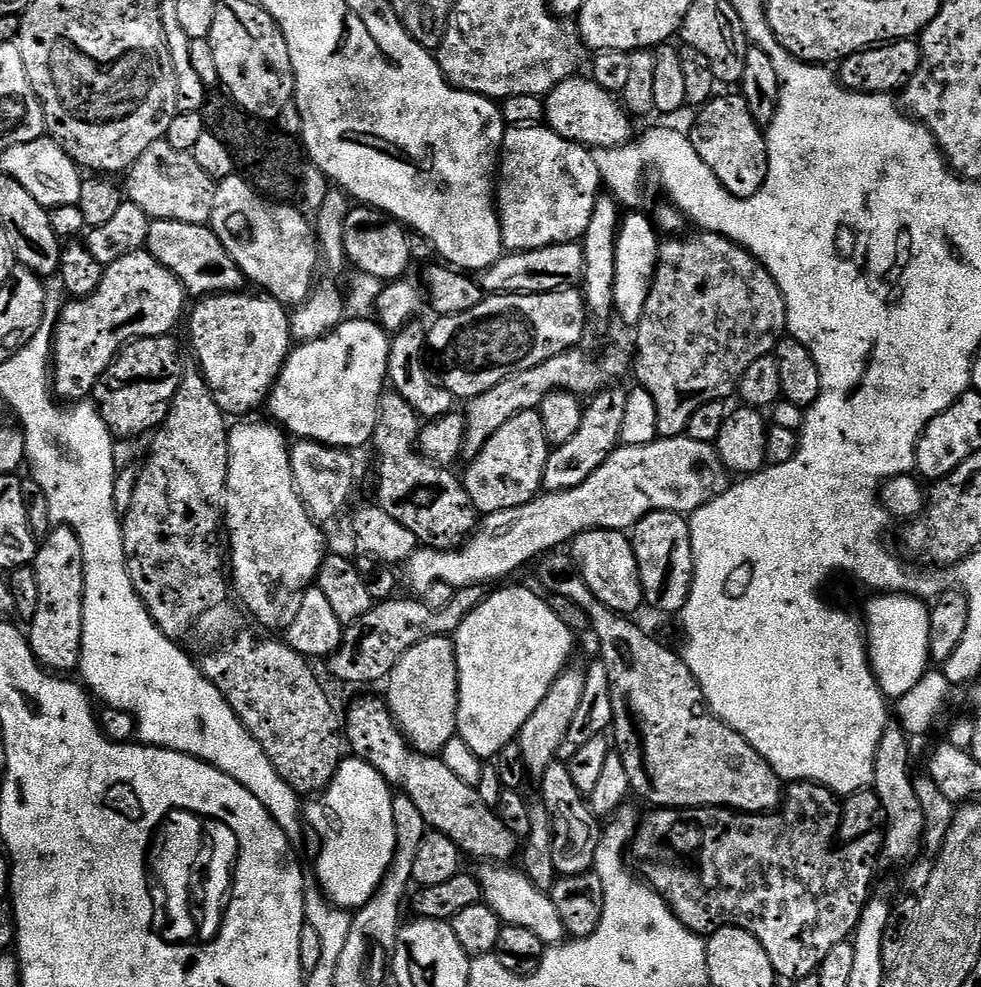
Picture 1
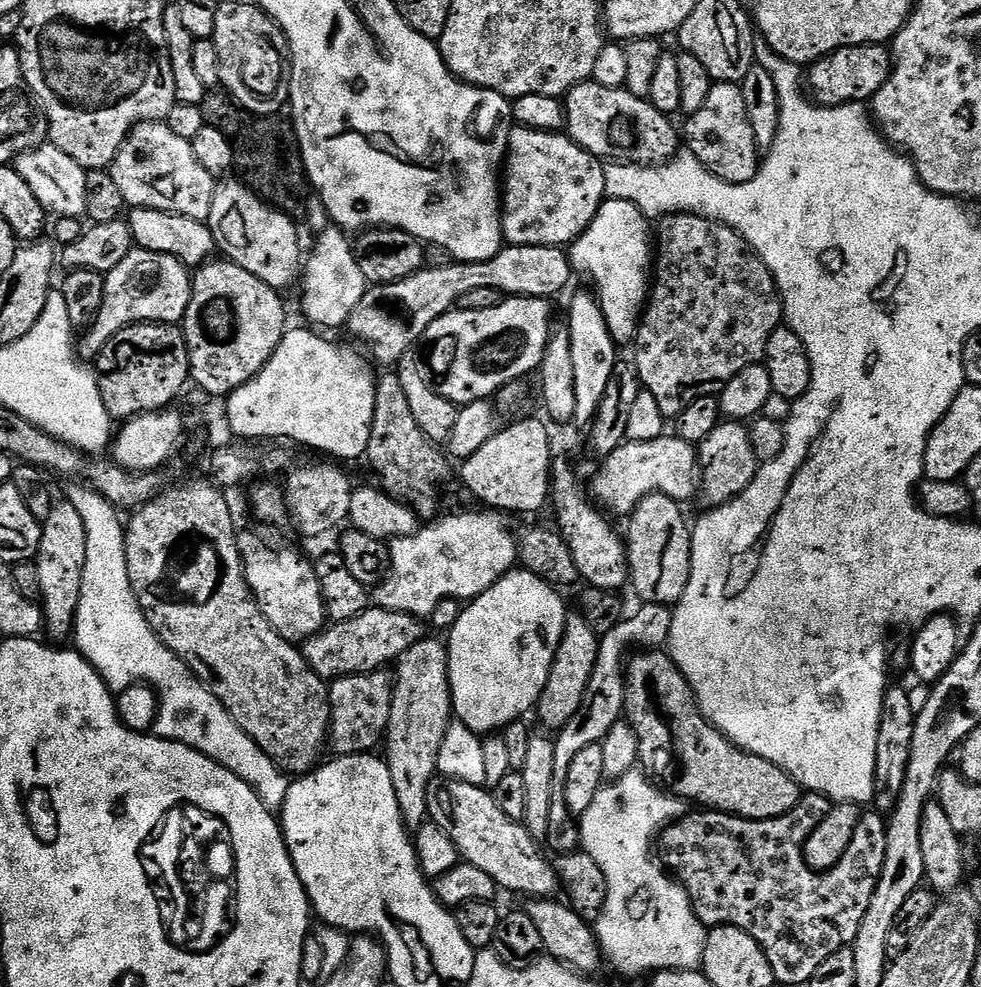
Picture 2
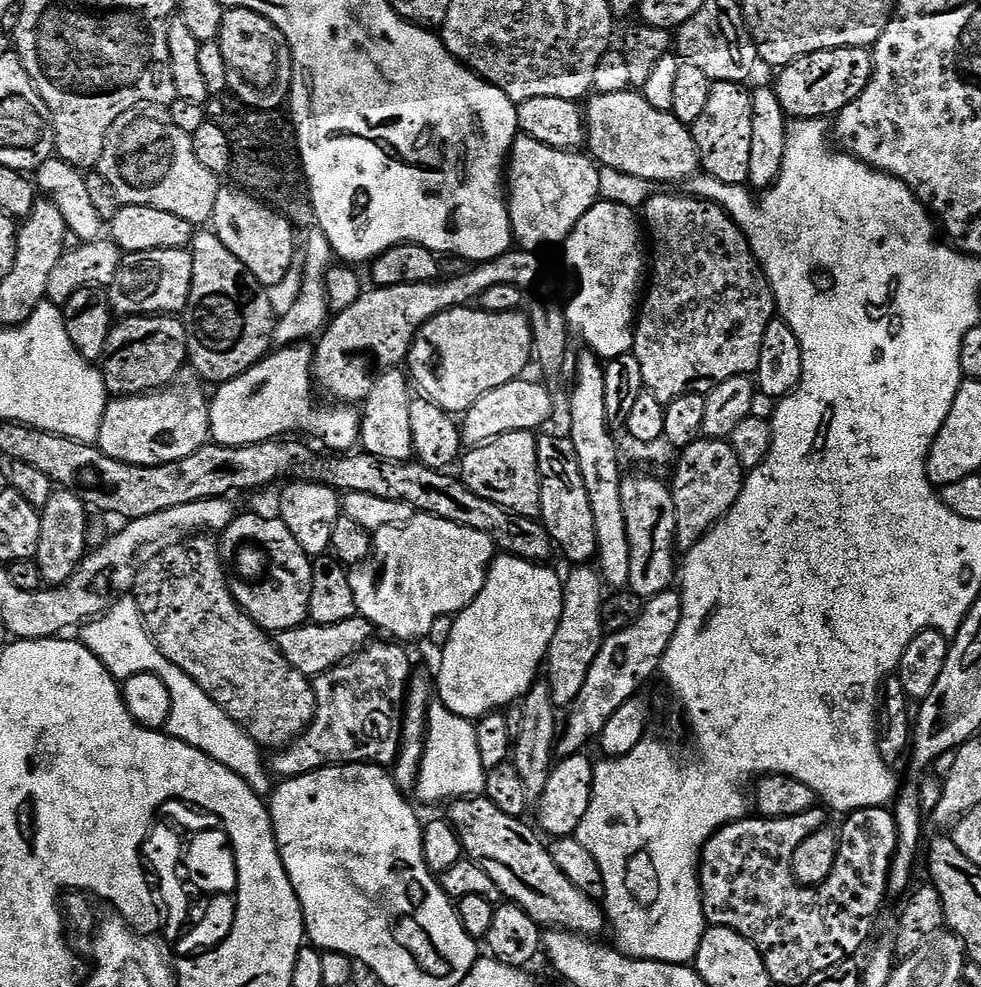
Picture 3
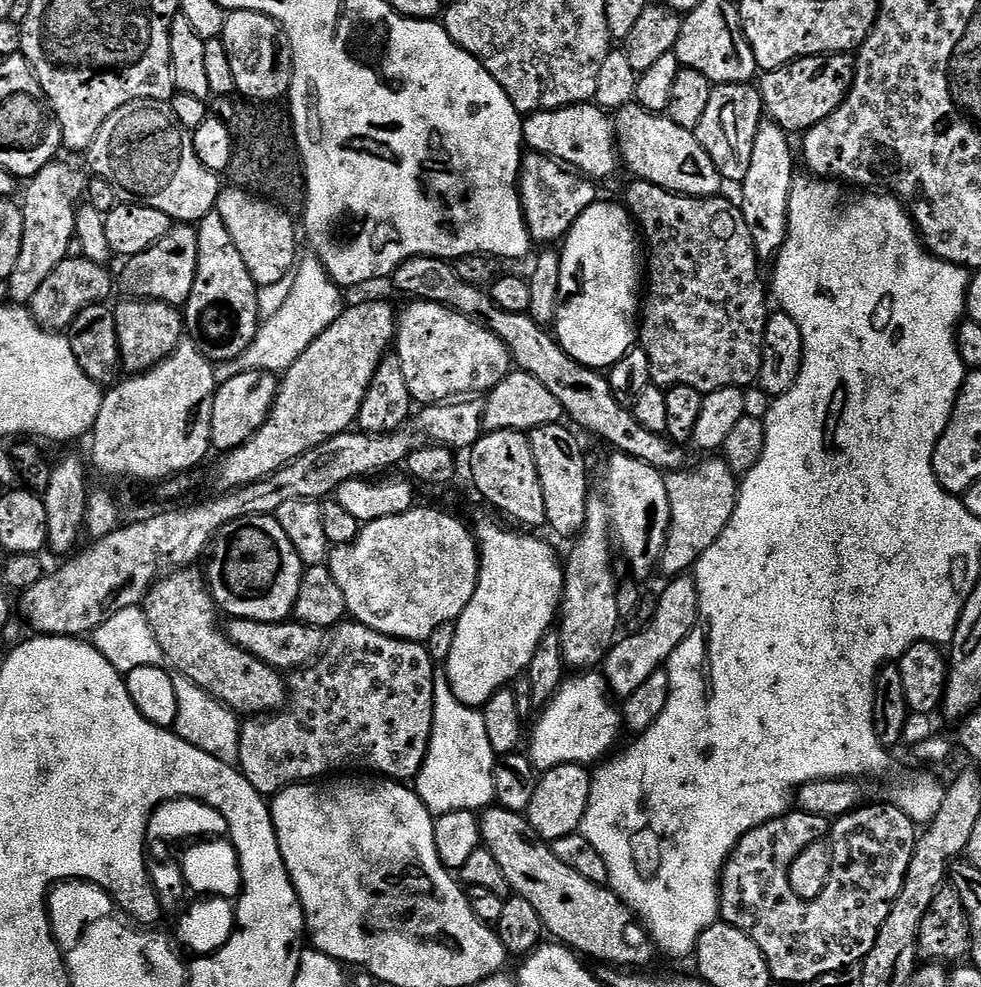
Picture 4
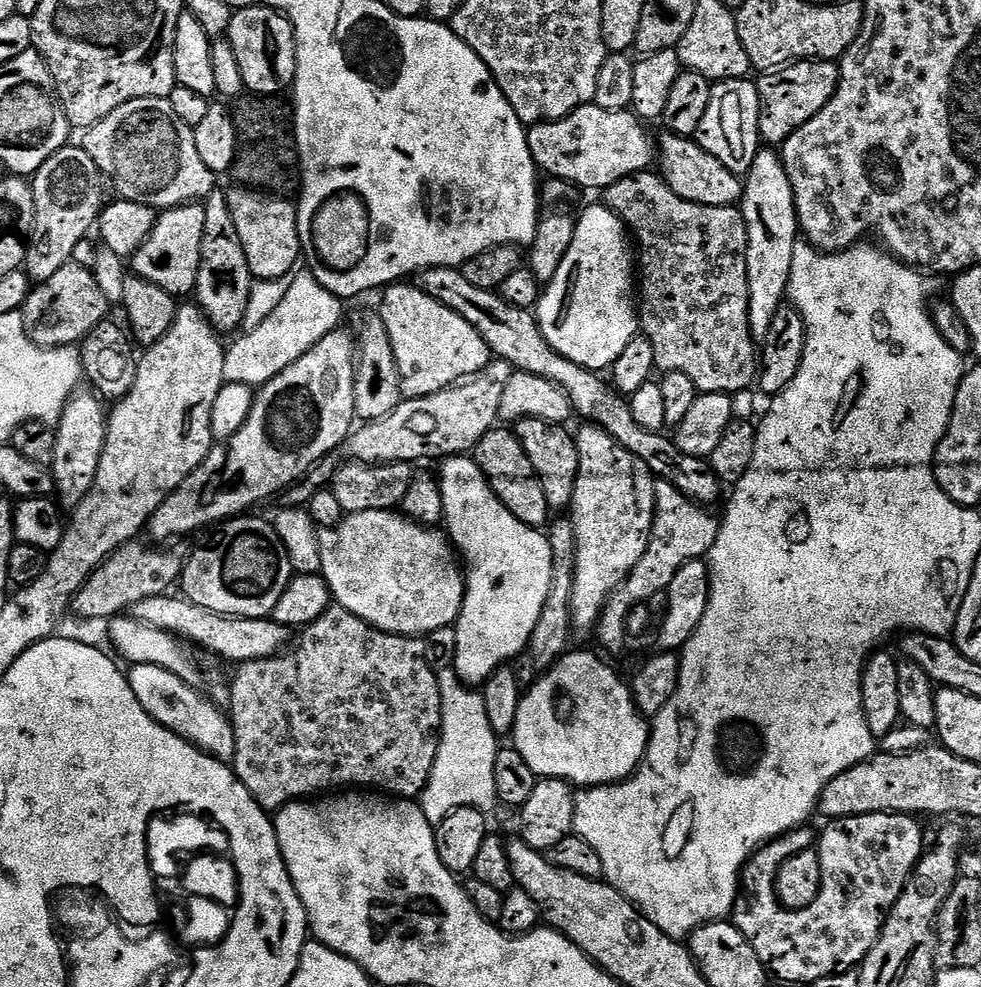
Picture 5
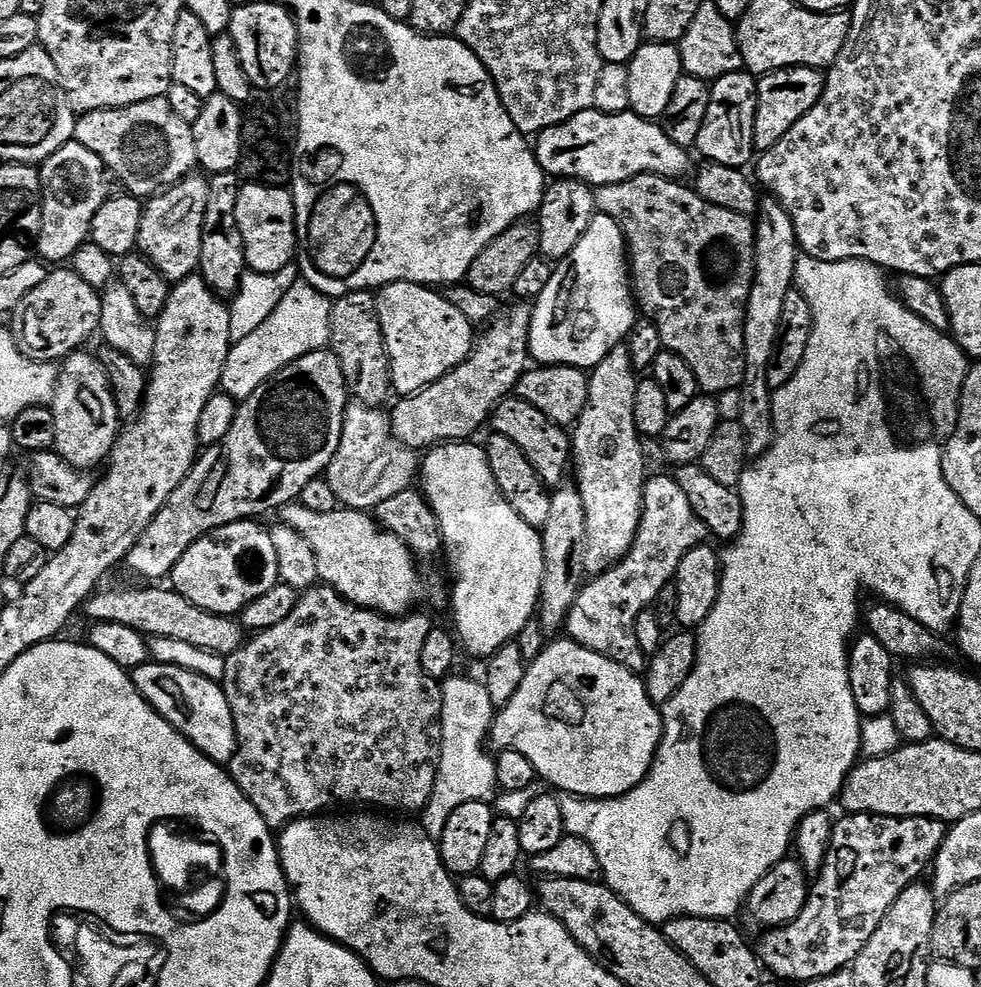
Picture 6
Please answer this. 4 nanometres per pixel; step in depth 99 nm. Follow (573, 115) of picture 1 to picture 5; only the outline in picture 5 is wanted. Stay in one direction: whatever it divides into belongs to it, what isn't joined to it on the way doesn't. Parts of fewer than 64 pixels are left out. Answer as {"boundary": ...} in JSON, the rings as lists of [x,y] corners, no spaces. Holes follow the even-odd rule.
{"boundary":[[[664,134],[658,140],[658,172],[670,186],[670,190],[678,194],[678,198],[702,206],[731,208],[739,205],[744,193],[744,181],[737,173],[726,170],[726,166],[722,166],[722,162],[714,158],[714,154],[702,150],[695,139],[686,136]]]}

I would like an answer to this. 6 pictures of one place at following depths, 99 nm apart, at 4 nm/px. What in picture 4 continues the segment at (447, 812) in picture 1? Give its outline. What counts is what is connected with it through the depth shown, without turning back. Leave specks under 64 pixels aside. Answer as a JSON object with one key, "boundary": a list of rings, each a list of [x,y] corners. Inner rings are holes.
{"boundary":[[[489,806],[483,809],[478,821],[483,847],[497,860],[511,891],[530,902],[530,906],[534,906],[543,931],[547,935],[549,932],[553,941],[571,948],[573,952],[589,961],[601,960],[601,965],[604,966],[615,966],[620,970],[644,970],[649,967],[647,964],[652,960],[654,945],[648,933],[644,931],[643,923],[616,897],[611,887],[590,882],[590,878],[582,878],[578,870],[570,870],[566,862],[558,862],[547,843],[533,839],[527,819],[521,813],[508,812],[499,806]]]}

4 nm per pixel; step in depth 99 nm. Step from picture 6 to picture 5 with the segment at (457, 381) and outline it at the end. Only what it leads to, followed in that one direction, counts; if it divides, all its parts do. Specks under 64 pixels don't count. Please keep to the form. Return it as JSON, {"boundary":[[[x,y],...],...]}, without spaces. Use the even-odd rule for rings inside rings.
{"boundary":[[[499,358],[489,359],[488,364],[476,376],[467,377],[463,382],[443,388],[438,394],[430,394],[422,398],[401,399],[393,412],[386,418],[378,418],[361,423],[346,441],[346,449],[353,461],[361,464],[412,464],[416,460],[443,461],[449,456],[462,456],[471,453],[482,442],[487,432],[497,427],[500,420],[502,393],[506,390],[506,382],[510,382],[513,374],[510,362]]]}

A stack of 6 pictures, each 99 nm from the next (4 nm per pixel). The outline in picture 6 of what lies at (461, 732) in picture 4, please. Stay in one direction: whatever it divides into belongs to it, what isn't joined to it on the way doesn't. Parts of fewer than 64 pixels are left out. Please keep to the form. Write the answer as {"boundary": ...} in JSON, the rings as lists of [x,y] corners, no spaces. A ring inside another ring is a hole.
{"boundary":[[[453,674],[443,681],[444,701],[442,702],[442,738],[440,739],[440,763],[436,765],[436,781],[427,806],[422,809],[422,827],[427,836],[439,838],[442,830],[446,830],[446,822],[450,822],[450,814],[458,810],[458,806],[466,806],[466,802],[495,801],[498,795],[496,786],[496,761],[493,753],[486,745],[490,740],[494,705],[490,702],[490,694],[486,694],[486,686],[479,680],[471,680],[468,676]]]}

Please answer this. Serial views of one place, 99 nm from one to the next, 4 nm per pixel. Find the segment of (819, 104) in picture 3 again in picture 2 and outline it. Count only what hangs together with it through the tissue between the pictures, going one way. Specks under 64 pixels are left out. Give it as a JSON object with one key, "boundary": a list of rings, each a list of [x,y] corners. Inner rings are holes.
{"boundary":[[[859,44],[853,48],[840,48],[830,56],[811,65],[806,72],[806,92],[813,104],[821,104],[824,108],[837,108],[840,104],[868,102],[888,80],[892,72],[892,53],[882,44]]]}

